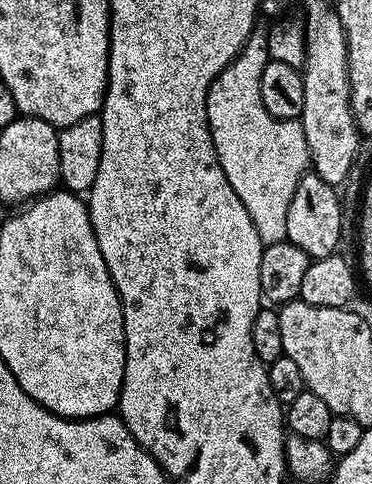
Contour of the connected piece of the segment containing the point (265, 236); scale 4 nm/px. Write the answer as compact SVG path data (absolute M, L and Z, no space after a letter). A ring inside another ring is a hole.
M256 24L241 52L216 76L207 93L207 123L217 160L225 176L229 176L233 192L237 192L241 204L245 204L245 212L249 212L249 220L253 220L253 228L257 228L257 236L261 236L264 246L287 241L285 220L289 220L289 204L293 201L293 192L297 192L297 184L311 165L302 121L269 116L269 112L265 112L265 104L261 104L261 72L265 72L265 64L269 60L267 32L266 25Z

